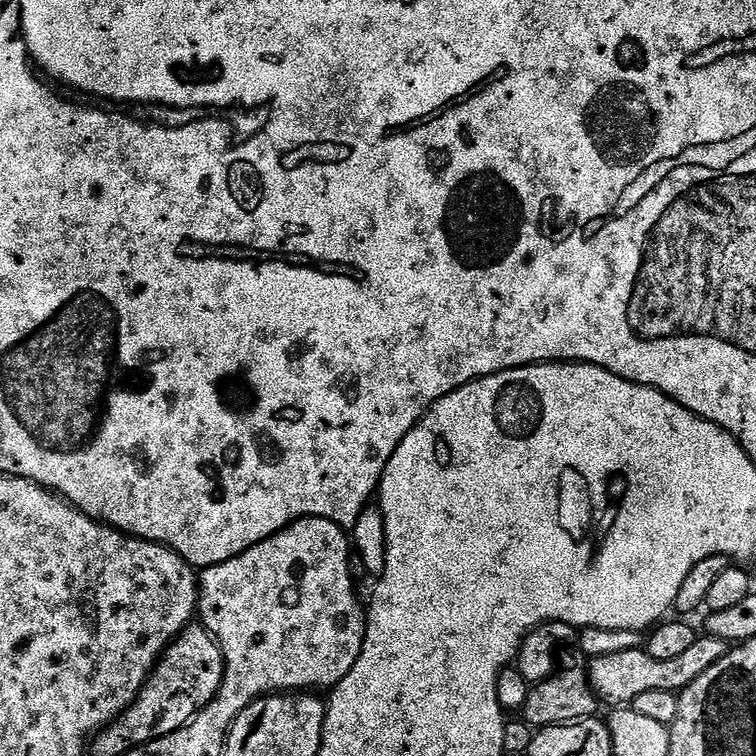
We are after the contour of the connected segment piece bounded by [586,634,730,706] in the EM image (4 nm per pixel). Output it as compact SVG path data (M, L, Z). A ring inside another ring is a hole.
M709 634L697 635L694 646L686 649L686 654L679 658L673 658L667 662L658 662L658 658L650 658L650 654L643 647L623 650L618 654L604 654L601 657L594 657L587 661L588 680L592 684L592 689L596 691L597 697L604 700L611 706L628 706L638 694L647 694L649 690L666 690L667 692L679 693L698 674L706 674L718 658L722 658L730 644L724 640Z

